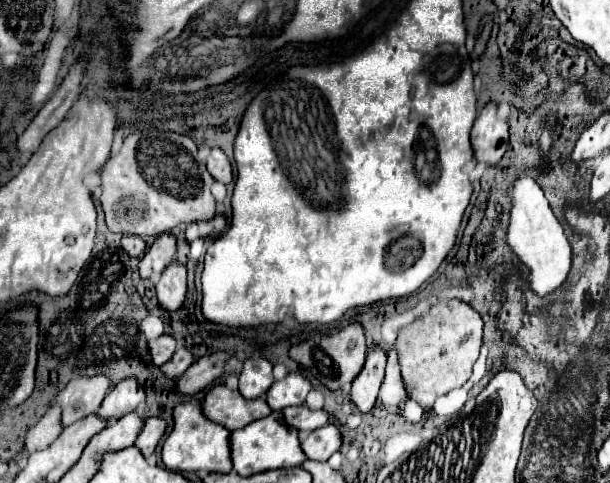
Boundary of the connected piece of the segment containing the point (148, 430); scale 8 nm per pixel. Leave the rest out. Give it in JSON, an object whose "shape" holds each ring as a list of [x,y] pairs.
{"shape":[[[159,417],[145,419],[145,425],[143,425],[139,437],[135,439],[135,447],[143,453],[145,459],[155,453],[155,447],[161,441],[165,429],[167,429],[167,423],[163,419],[159,419]]]}

